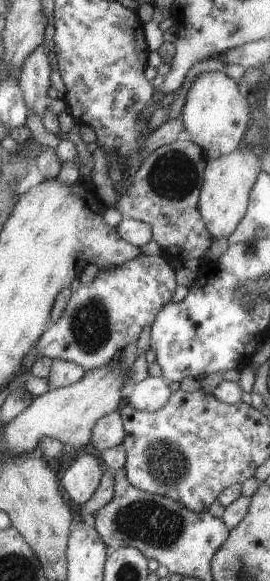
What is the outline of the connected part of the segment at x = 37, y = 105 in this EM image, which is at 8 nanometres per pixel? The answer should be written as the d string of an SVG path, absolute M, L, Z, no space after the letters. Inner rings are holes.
M43 43L31 52L31 55L22 65L17 83L23 95L23 103L26 107L27 115L35 115L42 118L47 112L58 114L65 111L63 99L50 99L47 89L49 83L49 60L48 49L44 50Z

